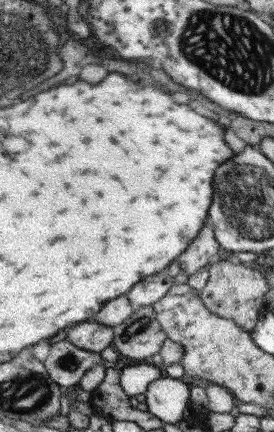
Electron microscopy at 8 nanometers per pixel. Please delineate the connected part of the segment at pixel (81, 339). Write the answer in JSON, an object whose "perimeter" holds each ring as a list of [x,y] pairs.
{"perimeter":[[[87,321],[85,325],[76,325],[67,332],[67,339],[81,349],[102,353],[114,343],[114,328],[99,322]]]}

